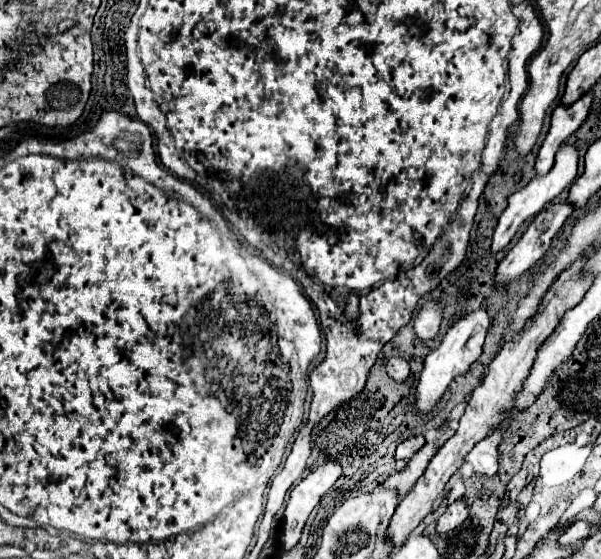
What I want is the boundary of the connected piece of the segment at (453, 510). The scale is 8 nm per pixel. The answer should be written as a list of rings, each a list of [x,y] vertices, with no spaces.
[[[463,501],[451,503],[447,507],[447,511],[437,521],[437,533],[447,533],[447,531],[459,527],[467,517],[469,517],[469,511],[467,511],[467,505]]]

